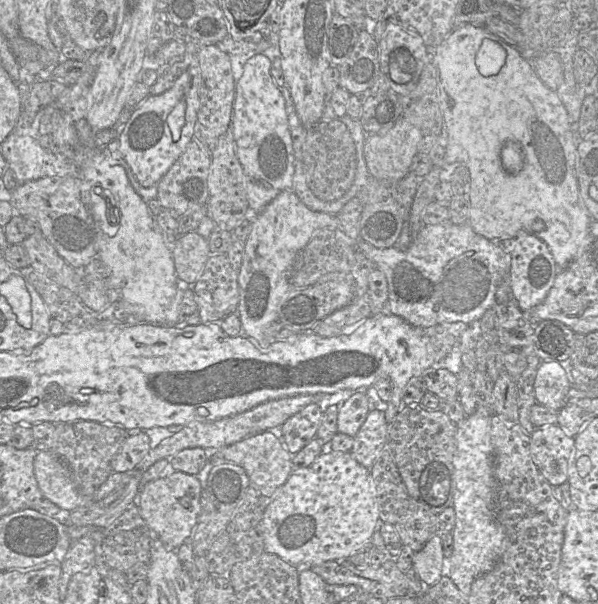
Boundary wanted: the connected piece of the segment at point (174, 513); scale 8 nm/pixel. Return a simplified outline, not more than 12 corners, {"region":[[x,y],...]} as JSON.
{"region":[[175,471],[143,485],[139,514],[168,549],[190,542],[199,476]]}

